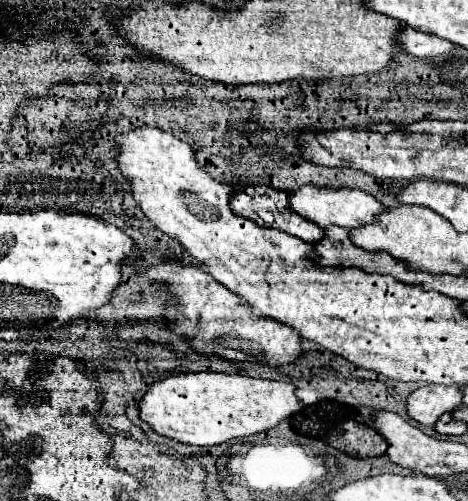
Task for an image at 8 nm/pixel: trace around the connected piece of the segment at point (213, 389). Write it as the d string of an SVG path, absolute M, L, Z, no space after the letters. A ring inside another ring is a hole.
M218 372L174 374L170 378L154 382L146 390L144 398L138 402L138 412L140 412L140 418L148 422L150 428L160 436L178 440L182 444L192 444L192 446L214 446L232 438L244 438L244 436L270 430L280 420L300 412L300 400L296 398L294 390L296 386L288 382L272 382L272 380L238 376L238 374L218 374Z

